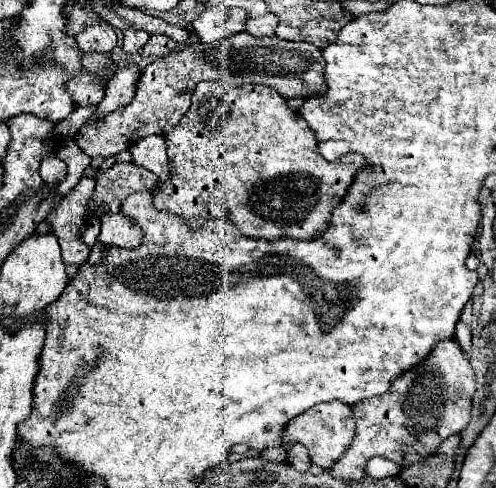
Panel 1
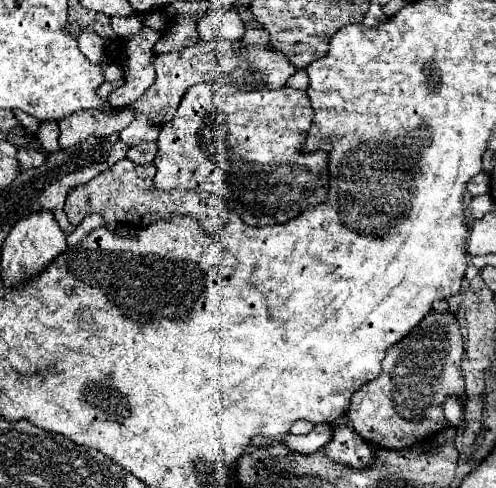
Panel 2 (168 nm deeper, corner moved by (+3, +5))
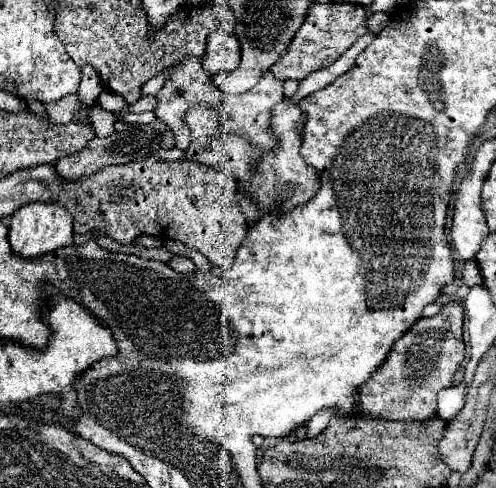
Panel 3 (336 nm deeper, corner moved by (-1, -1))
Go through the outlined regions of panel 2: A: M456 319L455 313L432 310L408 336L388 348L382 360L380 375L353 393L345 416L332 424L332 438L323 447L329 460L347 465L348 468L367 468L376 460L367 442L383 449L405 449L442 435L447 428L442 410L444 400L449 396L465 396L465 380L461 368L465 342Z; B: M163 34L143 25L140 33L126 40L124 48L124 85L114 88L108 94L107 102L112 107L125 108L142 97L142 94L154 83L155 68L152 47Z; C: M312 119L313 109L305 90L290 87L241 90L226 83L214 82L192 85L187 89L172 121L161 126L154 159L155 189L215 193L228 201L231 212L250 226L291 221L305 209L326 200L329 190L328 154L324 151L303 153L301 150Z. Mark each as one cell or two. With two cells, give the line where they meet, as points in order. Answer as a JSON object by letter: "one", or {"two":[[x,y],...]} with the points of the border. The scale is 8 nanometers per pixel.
{"A":{"two":[[345,416],[355,431],[366,442]]},"B":"one","C":"one"}

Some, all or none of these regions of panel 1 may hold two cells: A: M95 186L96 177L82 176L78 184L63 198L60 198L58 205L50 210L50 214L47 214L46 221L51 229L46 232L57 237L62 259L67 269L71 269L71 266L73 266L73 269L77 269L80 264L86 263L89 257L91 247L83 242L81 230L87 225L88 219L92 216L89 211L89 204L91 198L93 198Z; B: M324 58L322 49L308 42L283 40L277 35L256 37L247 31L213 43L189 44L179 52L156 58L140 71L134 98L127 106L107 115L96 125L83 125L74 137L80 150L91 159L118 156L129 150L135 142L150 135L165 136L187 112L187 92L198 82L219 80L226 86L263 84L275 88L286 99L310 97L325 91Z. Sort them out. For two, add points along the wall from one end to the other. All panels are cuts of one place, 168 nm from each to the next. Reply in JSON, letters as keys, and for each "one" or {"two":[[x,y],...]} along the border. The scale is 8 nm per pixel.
{"A":"one","B":"one"}

